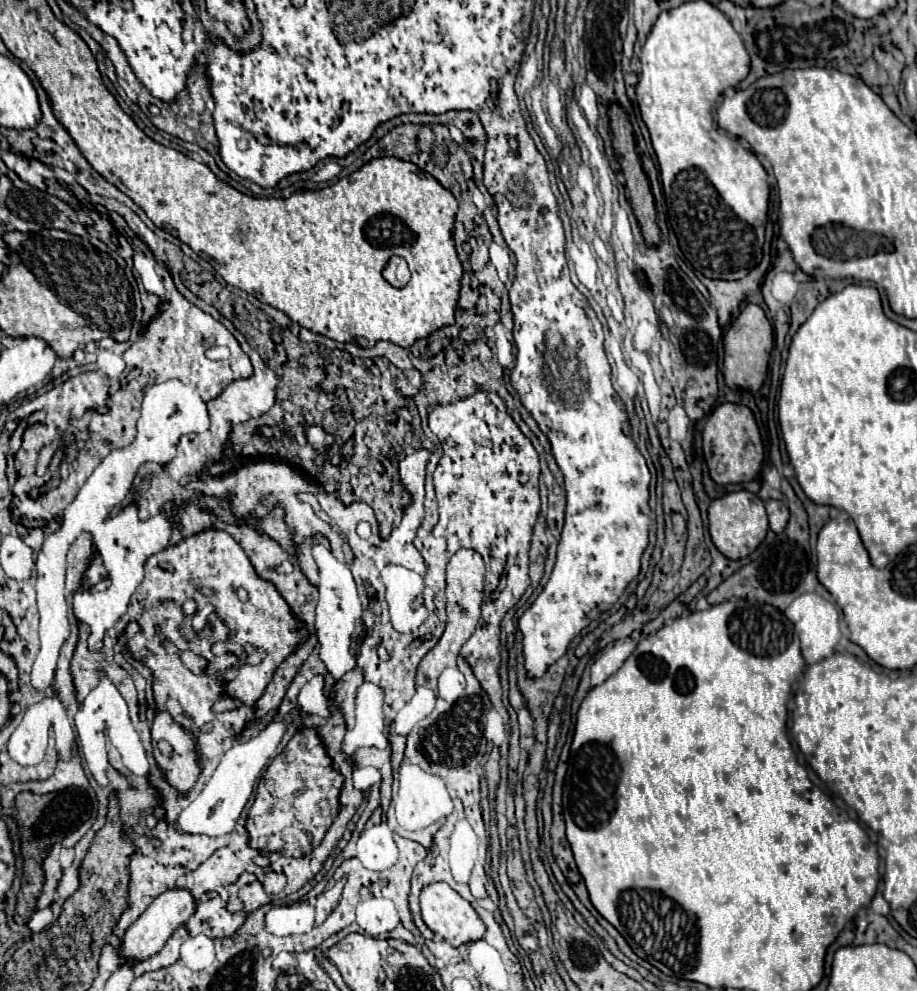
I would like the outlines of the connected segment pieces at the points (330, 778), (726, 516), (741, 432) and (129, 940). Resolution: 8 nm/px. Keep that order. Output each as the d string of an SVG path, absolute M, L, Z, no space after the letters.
M313 728L295 732L287 748L271 760L257 786L257 796L245 820L249 846L287 858L301 858L313 852L339 812L343 782L345 778L333 768L333 760L329 758L319 732Z
M747 490L731 492L723 498L717 498L709 506L711 540L717 546L717 550L731 560L739 560L739 558L749 556L763 542L767 530L769 530L769 522L767 522L767 514L765 514L765 504L753 492L747 492Z
M727 402L717 406L703 428L703 452L711 478L717 484L739 484L753 480L759 474L765 458L763 440L753 412L743 404Z
M169 890L169 892L163 892L161 896L157 896L151 906L139 916L139 920L135 924L129 926L129 930L125 932L125 938L123 938L123 944L121 944L121 956L125 960L147 960L151 958L153 954L157 954L165 942L169 940L169 936L187 920L193 916L197 908L197 900L193 898L193 894L189 890Z

